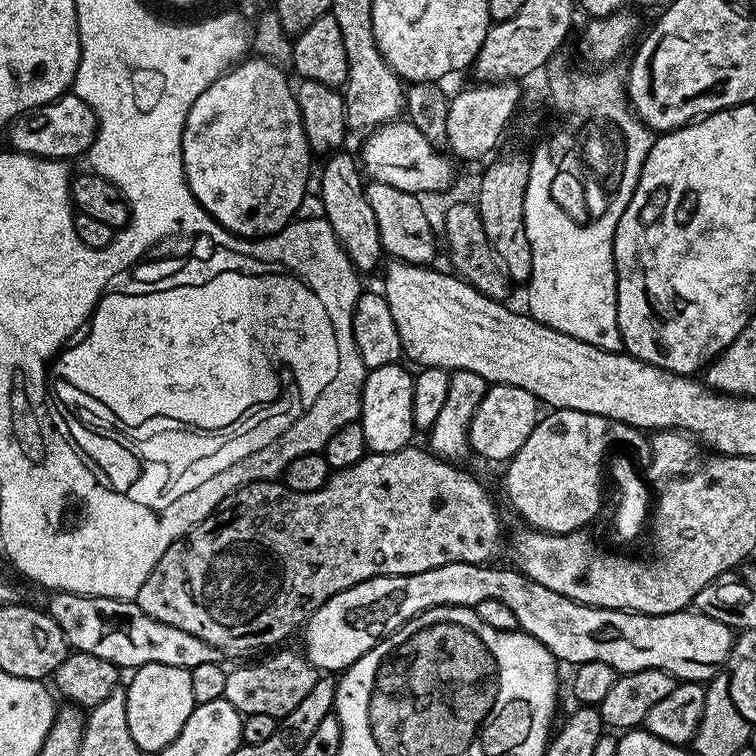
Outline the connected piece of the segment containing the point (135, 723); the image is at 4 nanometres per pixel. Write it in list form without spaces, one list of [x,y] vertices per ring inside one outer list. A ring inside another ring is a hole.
[[[154,662],[135,669],[131,676],[132,681],[129,682],[128,688],[126,684],[124,692],[126,722],[130,726],[130,738],[134,738],[141,753],[155,754],[158,750],[170,746],[170,742],[174,742],[174,738],[182,734],[182,726],[186,726],[186,718],[190,718],[190,714],[197,706],[194,702],[192,687],[190,687],[190,671],[182,666],[162,666],[162,662]]]

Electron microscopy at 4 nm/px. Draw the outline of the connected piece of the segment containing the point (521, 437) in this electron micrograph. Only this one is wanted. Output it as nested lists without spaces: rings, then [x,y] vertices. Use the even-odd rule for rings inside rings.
[[[509,384],[491,385],[482,402],[478,402],[478,410],[474,410],[474,418],[468,427],[471,451],[477,452],[484,460],[511,460],[514,454],[518,454],[518,450],[522,450],[522,442],[530,438],[541,415],[542,405],[534,394],[530,394],[530,390]]]

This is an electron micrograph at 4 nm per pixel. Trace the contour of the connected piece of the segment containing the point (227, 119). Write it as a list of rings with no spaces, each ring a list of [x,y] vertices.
[[[251,59],[229,68],[198,94],[182,130],[182,162],[194,198],[226,231],[245,238],[263,238],[275,236],[299,213],[296,211],[308,188],[310,149],[293,85],[288,85],[284,77],[285,69],[269,59]]]

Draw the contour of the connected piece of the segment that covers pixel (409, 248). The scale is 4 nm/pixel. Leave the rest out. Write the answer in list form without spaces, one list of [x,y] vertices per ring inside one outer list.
[[[372,180],[364,185],[364,197],[366,202],[370,202],[370,210],[374,210],[374,218],[378,218],[380,244],[389,257],[425,266],[435,261],[432,259],[436,256],[438,232],[432,229],[432,220],[417,193],[398,190],[398,186],[386,186],[386,182]]]

